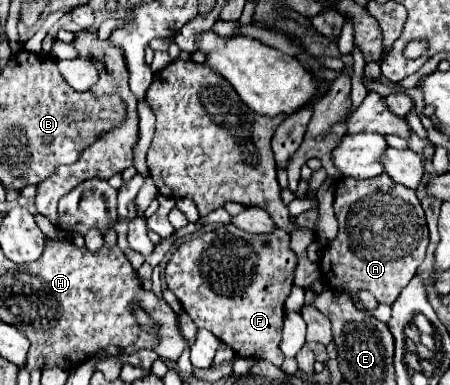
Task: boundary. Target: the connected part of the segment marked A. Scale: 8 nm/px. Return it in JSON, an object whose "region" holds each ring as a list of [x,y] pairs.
{"region":[[[380,174],[370,180],[342,178],[336,182],[336,190],[334,190],[334,212],[340,222],[340,232],[338,238],[330,242],[322,254],[320,278],[334,292],[354,296],[358,290],[368,290],[376,296],[378,302],[394,304],[400,292],[404,290],[404,286],[416,276],[416,270],[422,264],[426,256],[426,248],[430,244],[426,216],[420,206],[420,200],[416,198],[416,192],[406,190],[406,186],[392,182],[388,174]]]}

